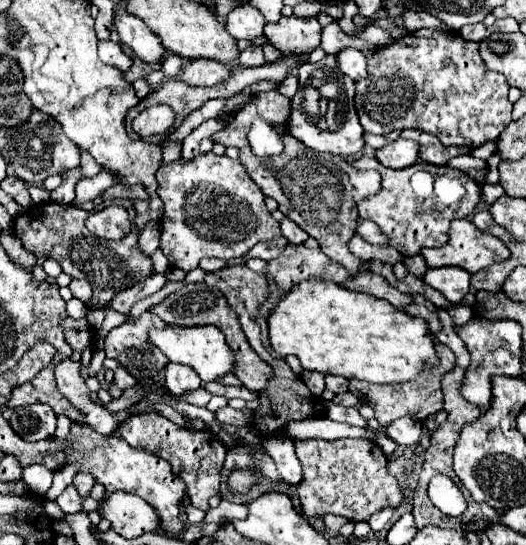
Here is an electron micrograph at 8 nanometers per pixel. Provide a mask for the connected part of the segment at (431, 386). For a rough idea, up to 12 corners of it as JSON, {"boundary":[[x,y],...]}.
{"boundary":[[435,345],[439,365],[409,383],[351,381],[349,391],[385,427],[441,411],[441,375],[457,357]]}

